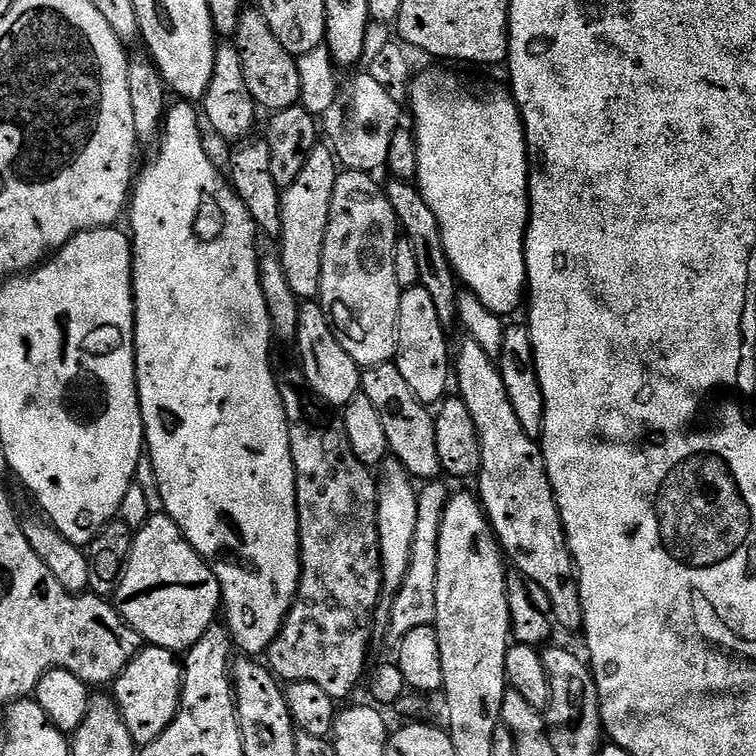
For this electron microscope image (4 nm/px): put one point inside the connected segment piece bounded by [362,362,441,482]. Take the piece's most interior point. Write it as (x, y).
(409, 427)

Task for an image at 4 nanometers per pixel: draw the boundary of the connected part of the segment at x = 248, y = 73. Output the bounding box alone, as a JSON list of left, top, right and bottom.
[234,7,302,113]

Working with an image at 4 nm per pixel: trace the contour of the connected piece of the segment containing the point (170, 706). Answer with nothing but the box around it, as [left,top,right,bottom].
[114,647,183,746]

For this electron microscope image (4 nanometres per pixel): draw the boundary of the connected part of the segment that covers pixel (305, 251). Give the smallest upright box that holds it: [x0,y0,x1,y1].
[278,143,337,302]

